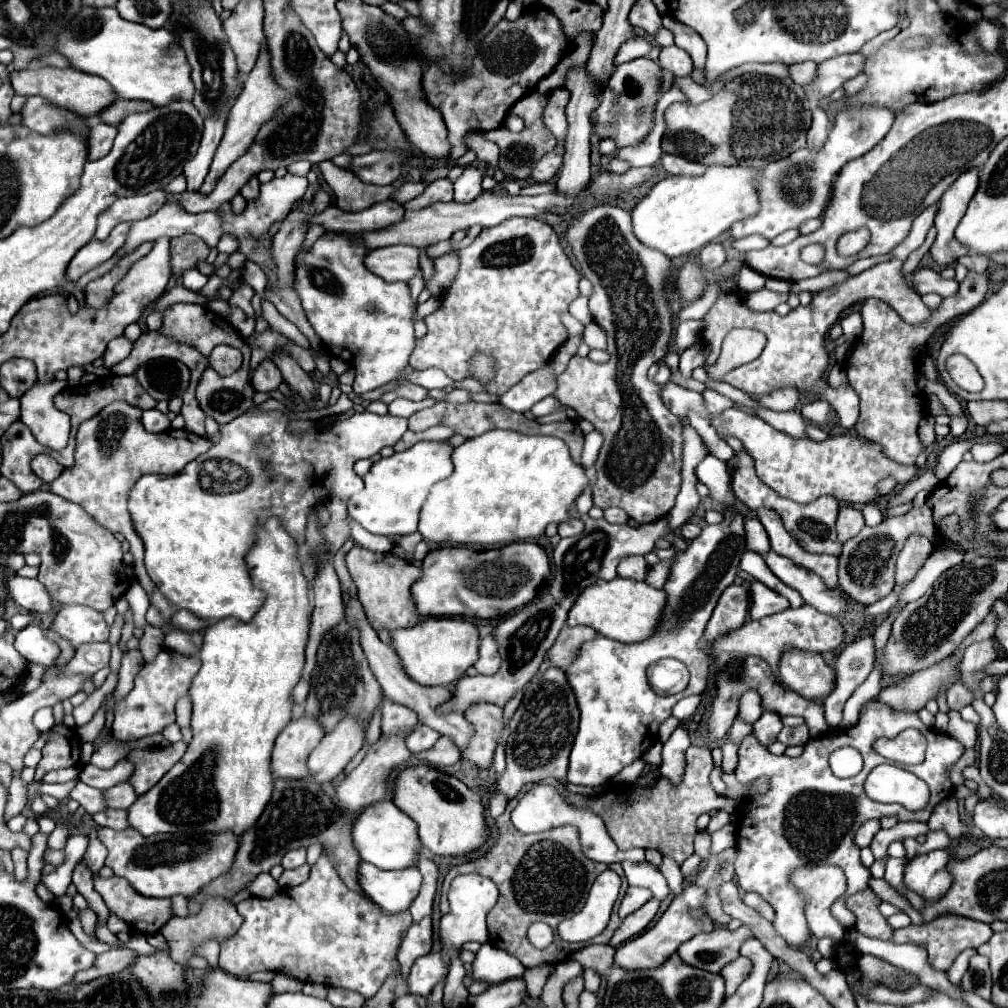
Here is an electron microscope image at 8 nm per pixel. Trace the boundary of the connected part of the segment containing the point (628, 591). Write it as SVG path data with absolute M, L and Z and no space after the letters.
M619 576L609 582L599 580L581 592L577 602L569 610L567 624L591 626L599 634L625 644L643 642L647 636L653 634L653 630L657 630L657 624L661 620L661 610L665 608L665 596L667 594L663 590L657 590L649 586L647 582L637 582L629 578L619 578Z

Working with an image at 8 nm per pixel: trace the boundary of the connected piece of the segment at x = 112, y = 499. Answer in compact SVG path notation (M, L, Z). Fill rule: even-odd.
M111 402L93 418L81 422L77 432L75 464L65 468L59 478L55 478L49 488L51 492L63 496L69 502L79 504L91 518L101 522L107 530L121 532L131 546L133 554L133 574L147 596L153 594L155 584L143 566L143 542L133 532L133 522L127 510L129 490L143 474L177 474L191 460L205 454L213 444L189 430L169 430L161 434L151 434L141 426L141 408L129 402Z

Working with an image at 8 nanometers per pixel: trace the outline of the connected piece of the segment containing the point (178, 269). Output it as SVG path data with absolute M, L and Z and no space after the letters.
M183 234L171 240L171 260L173 260L173 274L179 276L187 268L195 268L199 260L209 256L209 246L197 238L195 234Z

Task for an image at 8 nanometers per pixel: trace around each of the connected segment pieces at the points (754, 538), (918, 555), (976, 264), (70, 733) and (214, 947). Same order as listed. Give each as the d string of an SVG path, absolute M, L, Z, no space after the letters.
M749 518L745 522L745 530L747 530L747 548L749 550L759 552L759 554L767 554L771 550L765 528L761 526L761 522L757 518Z
M911 536L905 544L905 548L899 552L897 568L895 568L895 582L897 584L909 584L919 568L925 564L925 560L931 554L931 544L923 536Z
M967 254L967 256L961 256L957 262L975 272L987 272L989 268L989 256L985 254Z
M55 726L51 728L51 738L43 748L43 760L37 766L35 782L41 782L49 770L71 768L79 764L79 736L73 728Z
M209 940L209 942L203 942L203 946L197 950L199 956L203 956L211 968L219 968L217 964L217 958L219 958L219 944L215 940Z

